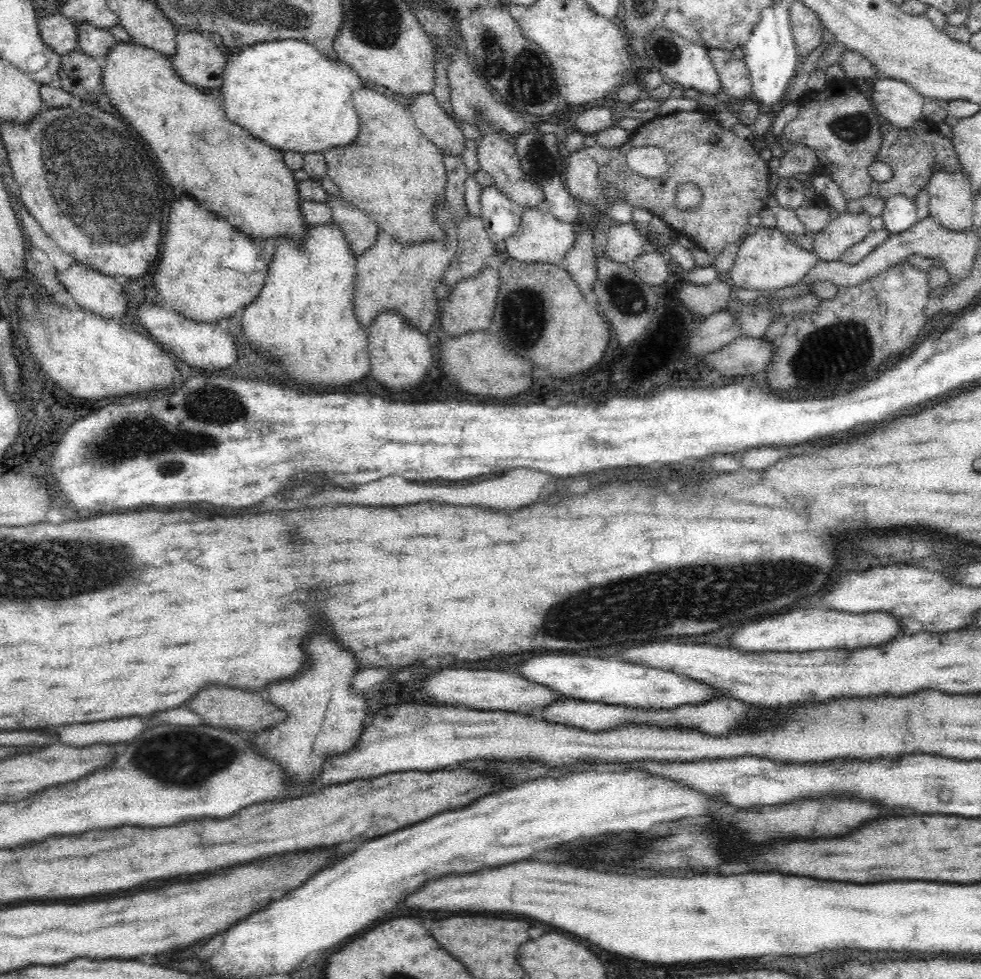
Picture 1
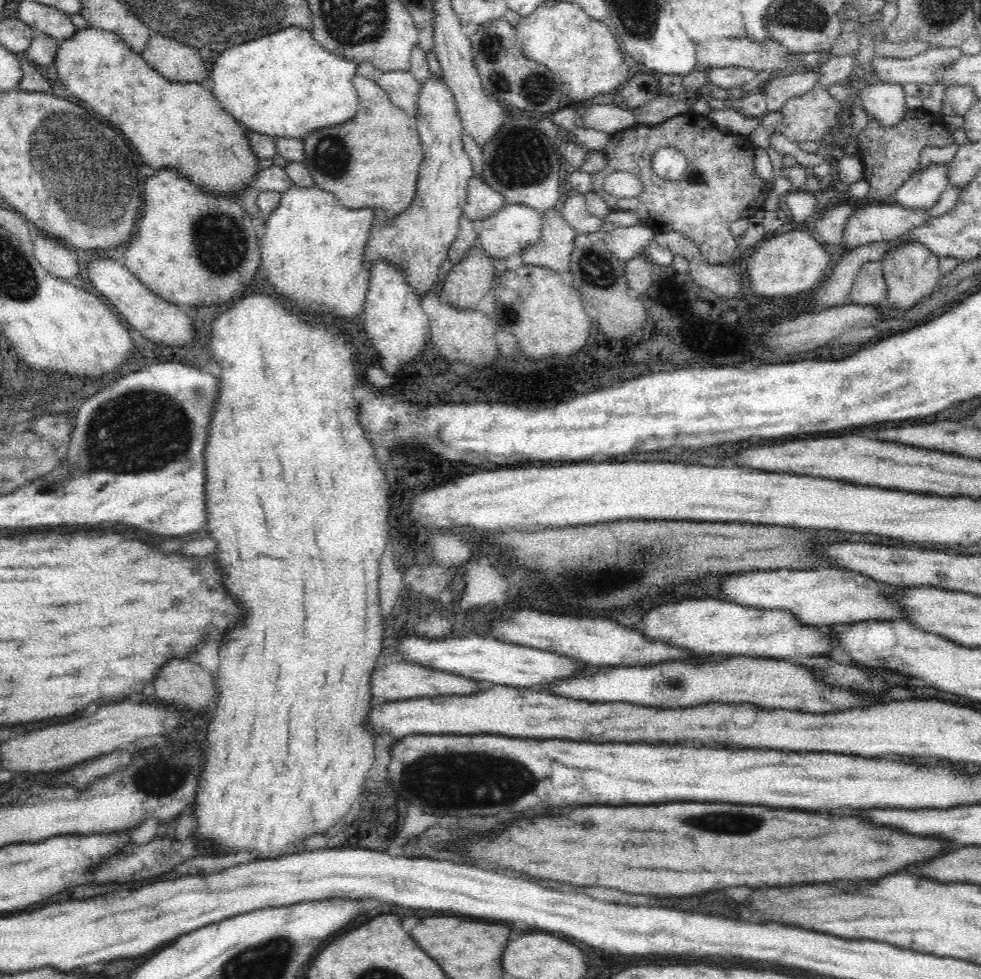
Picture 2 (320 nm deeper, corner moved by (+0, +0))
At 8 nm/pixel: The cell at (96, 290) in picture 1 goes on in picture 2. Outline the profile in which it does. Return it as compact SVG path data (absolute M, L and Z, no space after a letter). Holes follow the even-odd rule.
M34 228L32 231L33 255L50 274L70 282L78 274L76 255L56 238L48 237Z

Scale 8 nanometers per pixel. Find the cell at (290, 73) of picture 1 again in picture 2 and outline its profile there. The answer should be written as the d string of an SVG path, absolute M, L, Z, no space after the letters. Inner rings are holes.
M286 26L270 34L264 38L256 38L252 42L244 41L240 46L233 46L223 50L220 56L214 56L208 63L209 76L212 78L214 86L212 86L213 95L218 99L222 108L229 112L243 127L247 127L254 132L266 134L268 136L281 136L282 138L304 138L306 132L324 128L324 126L334 126L334 124L342 124L348 122L356 110L358 110L357 92L352 86L352 78L357 74L356 63L352 60L344 58L340 54L332 54L330 51L323 48L313 37L309 30L298 26Z

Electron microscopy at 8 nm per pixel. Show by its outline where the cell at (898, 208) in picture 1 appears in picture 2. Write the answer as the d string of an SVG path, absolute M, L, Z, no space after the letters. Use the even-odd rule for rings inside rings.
M949 162L929 164L917 170L894 196L898 204L916 210L930 210L949 185L947 170Z

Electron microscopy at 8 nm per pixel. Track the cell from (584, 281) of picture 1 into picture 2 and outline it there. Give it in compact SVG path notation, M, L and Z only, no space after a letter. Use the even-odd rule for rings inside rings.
M548 208L540 211L540 215L543 222L540 240L520 252L522 264L548 267L559 273L569 270L568 260L576 232L567 224L560 210Z

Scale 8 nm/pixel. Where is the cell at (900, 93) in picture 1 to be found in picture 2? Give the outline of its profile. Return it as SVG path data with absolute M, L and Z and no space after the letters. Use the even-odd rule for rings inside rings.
M879 83L861 90L861 107L872 119L884 126L894 126L904 118L904 93L902 85Z

